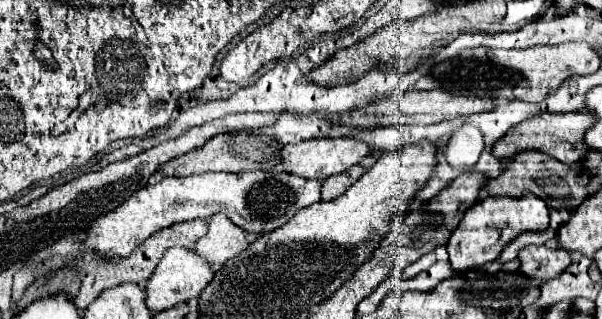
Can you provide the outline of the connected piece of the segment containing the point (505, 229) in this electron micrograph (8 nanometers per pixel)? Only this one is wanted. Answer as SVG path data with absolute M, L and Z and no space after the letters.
M524 192L522 196L486 196L474 202L460 220L458 228L448 240L450 264L454 270L470 270L484 266L498 258L504 244L508 244L522 230L546 230L548 228L548 206L546 202L532 194Z

